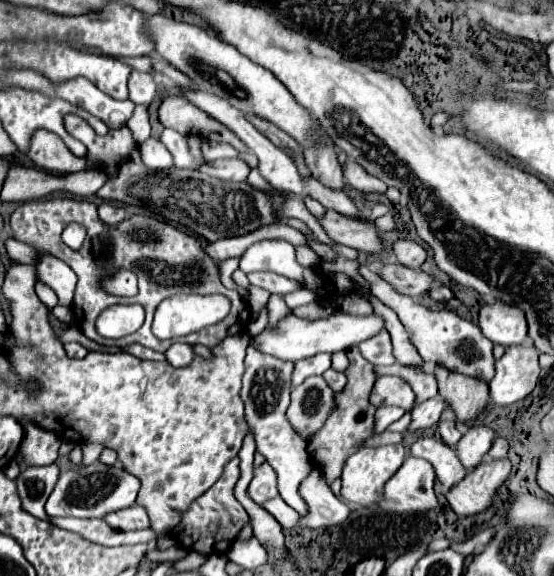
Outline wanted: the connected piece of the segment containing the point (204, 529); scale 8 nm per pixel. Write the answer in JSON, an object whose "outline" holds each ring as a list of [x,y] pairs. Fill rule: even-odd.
{"outline":[[[239,458],[231,460],[227,468],[223,468],[223,476],[215,482],[211,490],[199,496],[185,512],[181,512],[181,524],[171,528],[171,536],[181,548],[189,548],[203,556],[211,554],[227,554],[231,544],[237,540],[241,528],[249,522],[245,508],[235,500],[233,488],[239,480]]]}

